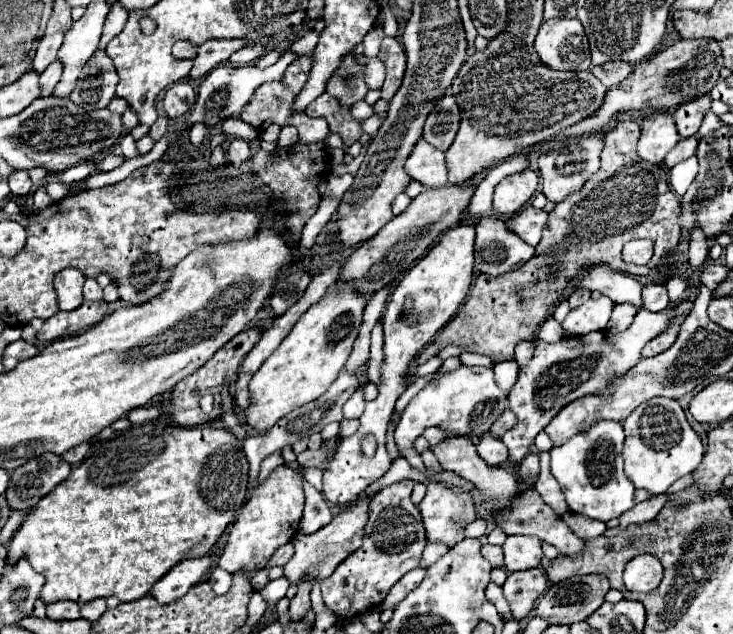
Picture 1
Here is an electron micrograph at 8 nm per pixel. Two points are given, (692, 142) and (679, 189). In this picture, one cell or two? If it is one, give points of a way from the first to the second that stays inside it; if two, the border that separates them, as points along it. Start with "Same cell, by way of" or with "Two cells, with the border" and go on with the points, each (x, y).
Two cells, with the border (667, 170), (680, 163), (680, 161), (684, 161), (684, 159), (688, 159), (688, 157), (696, 154)

